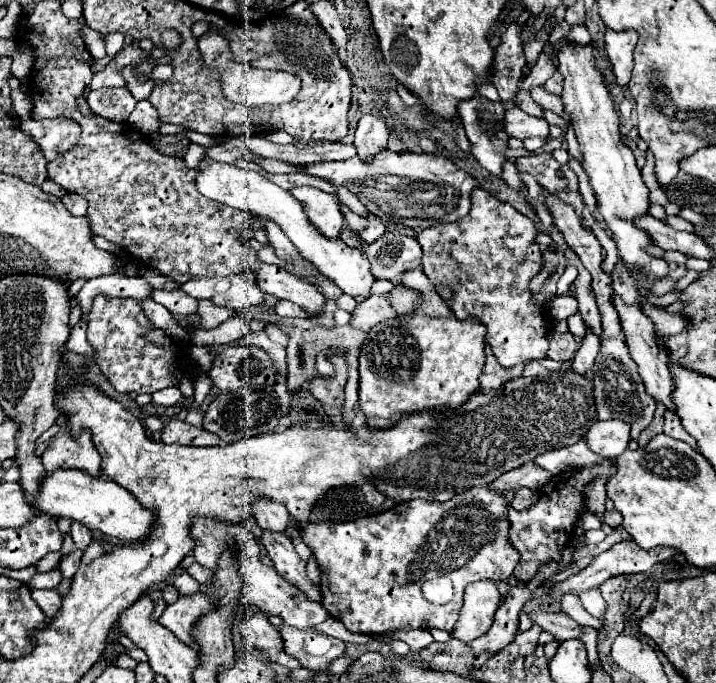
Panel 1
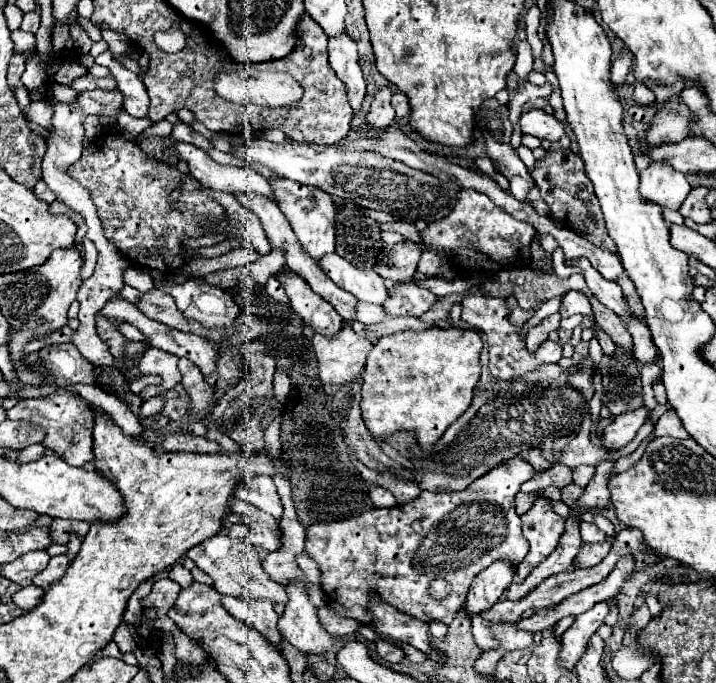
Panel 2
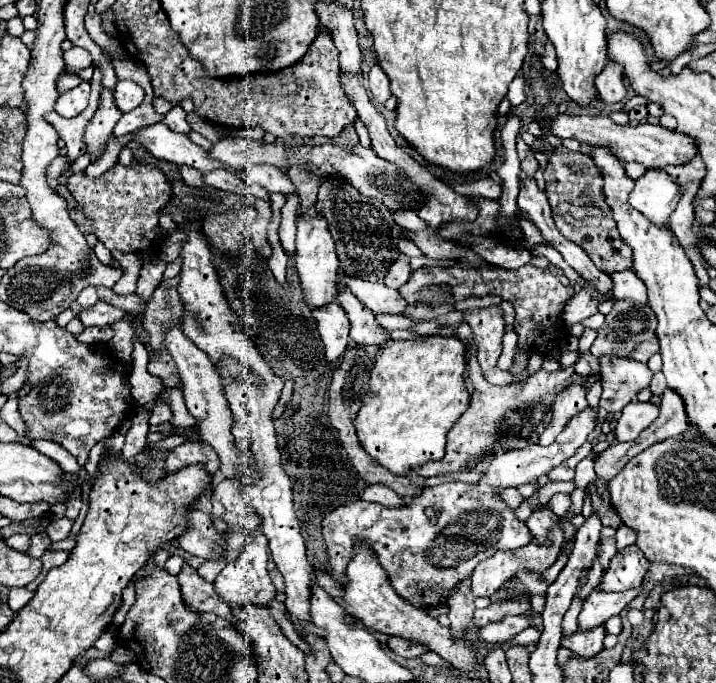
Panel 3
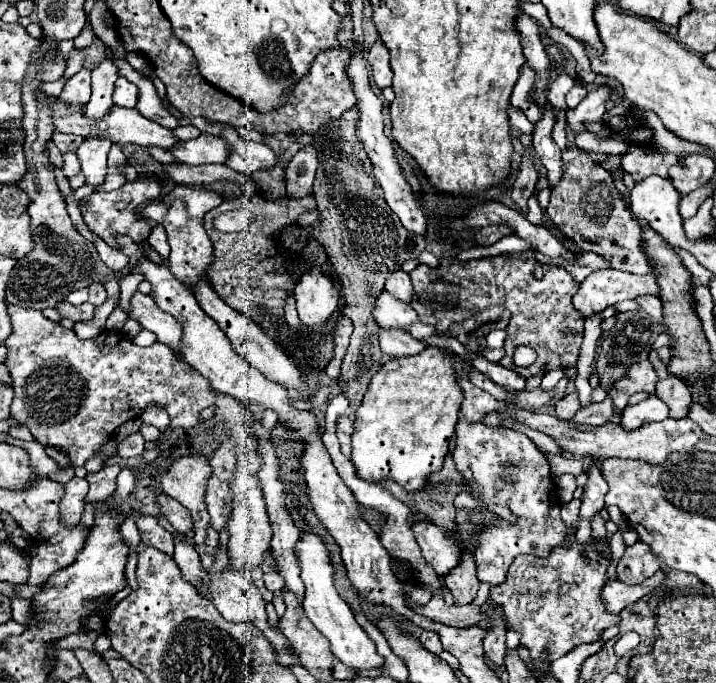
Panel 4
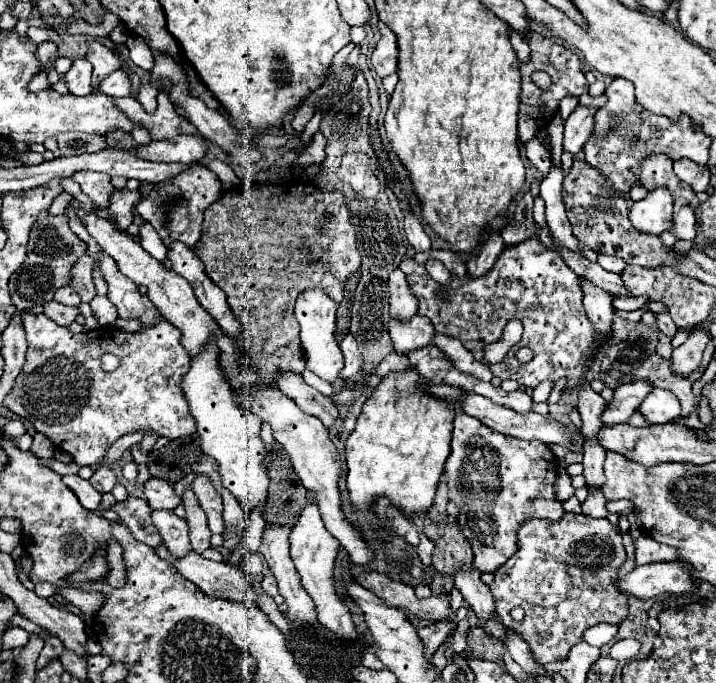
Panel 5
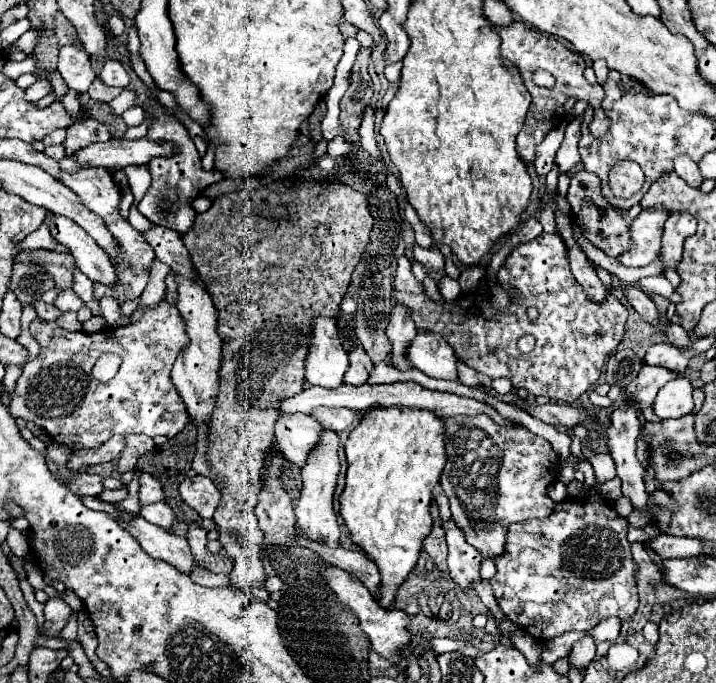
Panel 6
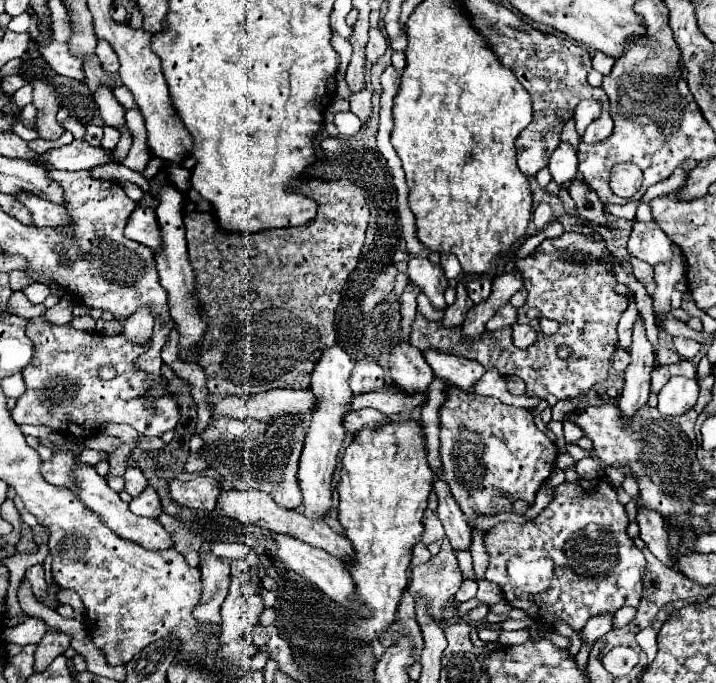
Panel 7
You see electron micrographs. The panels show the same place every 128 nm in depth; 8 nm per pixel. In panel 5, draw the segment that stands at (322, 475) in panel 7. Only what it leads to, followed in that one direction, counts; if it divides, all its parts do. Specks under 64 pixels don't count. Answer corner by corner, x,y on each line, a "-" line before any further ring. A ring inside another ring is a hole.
310,288
302,292
294,308
296,320
300,322
300,340
306,352
306,366
310,372
314,372
316,376
320,376
330,384
340,382
340,370
344,368
344,358
336,342
336,310
338,304
330,300
320,288
-
308,492
308,502
306,502
298,522
292,528
290,544
292,544
290,554
292,554
292,560
296,564
298,574
302,578
302,586
306,588
306,592
310,594
310,598
316,604
318,622
322,626
326,626
328,630
332,630
336,636
342,636
342,638
346,638
350,642
356,642
356,630
354,630
350,612
348,612
346,604
340,602
340,598
336,596
336,590
334,590
332,570
334,570
334,558
338,554
340,542
326,530
324,520
322,520
320,510
318,510
318,504
316,504
316,494
314,492

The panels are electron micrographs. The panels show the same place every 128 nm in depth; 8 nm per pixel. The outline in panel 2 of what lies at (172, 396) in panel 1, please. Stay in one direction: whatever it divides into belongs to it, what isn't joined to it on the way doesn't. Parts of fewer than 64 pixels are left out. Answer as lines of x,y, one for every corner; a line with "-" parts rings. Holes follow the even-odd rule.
154,396
150,400
146,400
138,412
138,418
148,418
148,416
154,416
162,410
162,398
160,396

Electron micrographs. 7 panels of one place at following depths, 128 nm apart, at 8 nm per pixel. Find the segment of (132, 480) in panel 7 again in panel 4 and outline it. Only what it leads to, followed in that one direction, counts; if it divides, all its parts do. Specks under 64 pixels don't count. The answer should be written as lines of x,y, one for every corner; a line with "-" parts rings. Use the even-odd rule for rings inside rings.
164,492
156,494
156,504
160,508
160,514
166,516
166,520
182,534
186,534
188,530
192,530
192,516
190,512
174,498
166,496

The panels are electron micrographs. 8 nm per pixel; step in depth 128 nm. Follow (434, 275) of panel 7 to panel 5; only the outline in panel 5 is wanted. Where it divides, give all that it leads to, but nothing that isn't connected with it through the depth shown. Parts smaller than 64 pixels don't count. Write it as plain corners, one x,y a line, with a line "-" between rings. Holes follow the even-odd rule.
412,212
406,214
406,218
404,218
404,230
406,230
408,244
410,244
416,252
430,252
430,250
432,250
432,244
430,244
428,234
424,232
424,226
420,224
420,220
418,220

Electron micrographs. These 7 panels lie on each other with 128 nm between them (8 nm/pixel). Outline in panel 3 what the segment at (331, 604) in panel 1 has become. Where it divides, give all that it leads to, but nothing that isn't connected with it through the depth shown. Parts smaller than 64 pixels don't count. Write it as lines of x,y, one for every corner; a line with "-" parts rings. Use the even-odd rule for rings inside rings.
586,408
586,410
578,412
576,416
570,418
566,428
558,434
556,442
550,444
550,446
526,444
524,448
510,450
510,452
504,452
504,454
496,454
488,462
484,478
474,486
464,484
464,482
452,482
452,484
440,484
440,486
424,488
424,492
418,498
414,498
412,504
402,506
402,508
386,508
386,506
380,506
380,504
356,500
356,502
350,502
350,504
344,504
344,506
332,510
322,520
324,542
328,546
328,556
330,556
330,572
332,572
330,576
336,578
336,582
340,582
342,586
346,584
344,570
346,570
346,564
350,562
350,558
352,558
352,542
354,542
354,538
360,536
362,540
366,540
374,548
374,552
378,554
380,564
384,566
384,570
390,576
390,582
392,582
394,590
402,598
406,598
416,608
442,604
450,596
452,588
472,574
472,570
476,568
478,562
490,558
496,550
520,548
520,546
528,544
530,538
532,538
530,532
528,532
528,526
518,522
514,512
498,498
498,490
508,488
508,486
520,486
520,484
534,482
540,476
548,474
552,468
556,468
558,464
562,464
566,458
570,458
586,442
586,438
594,432
596,416
598,416
598,408
-
430,508
438,512
438,522
436,524
428,522
426,512

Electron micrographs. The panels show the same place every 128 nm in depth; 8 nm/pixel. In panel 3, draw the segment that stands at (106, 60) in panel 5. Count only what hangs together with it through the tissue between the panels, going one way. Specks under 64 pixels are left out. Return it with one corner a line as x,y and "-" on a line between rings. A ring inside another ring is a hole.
102,88
100,94
100,106
94,112
94,118
88,122
84,130
84,144
86,144
86,154
90,156
90,162
96,162
108,146
108,138
112,136
112,130
116,122
120,120
122,112
114,104
114,94
110,88

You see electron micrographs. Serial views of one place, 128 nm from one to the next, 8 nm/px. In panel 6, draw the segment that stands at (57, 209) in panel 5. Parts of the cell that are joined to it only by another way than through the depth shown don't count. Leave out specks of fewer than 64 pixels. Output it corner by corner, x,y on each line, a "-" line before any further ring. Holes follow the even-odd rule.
46,222
42,223
42,226
38,230
34,230
32,234
28,234
22,244
18,246
20,250
36,250
36,248
46,248
46,250
54,250
54,252
62,252
62,254
68,254
64,246
60,246
52,236
50,236
50,230
46,226

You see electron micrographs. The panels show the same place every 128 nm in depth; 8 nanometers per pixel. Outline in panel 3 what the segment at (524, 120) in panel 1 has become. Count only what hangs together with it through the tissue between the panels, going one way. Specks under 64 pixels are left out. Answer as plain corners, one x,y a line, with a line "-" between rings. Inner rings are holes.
560,114
548,122
550,130
558,138
576,138
578,142
596,146
604,144
604,148
612,148
616,156
620,156
622,164
626,162
640,162
646,168
664,168
668,164
680,166
692,160
692,156
698,152
696,144
688,136
680,136
680,132
668,130
660,124
640,124
640,126
618,126
606,116
568,116

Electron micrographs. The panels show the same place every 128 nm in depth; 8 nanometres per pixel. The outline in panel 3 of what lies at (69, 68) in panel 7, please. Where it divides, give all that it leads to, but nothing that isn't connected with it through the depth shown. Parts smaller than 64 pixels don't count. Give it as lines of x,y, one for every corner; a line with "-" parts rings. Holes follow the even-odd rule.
82,80
76,88
58,96
56,112
64,118
72,118
72,116
80,114
88,106
88,94
90,94
90,82

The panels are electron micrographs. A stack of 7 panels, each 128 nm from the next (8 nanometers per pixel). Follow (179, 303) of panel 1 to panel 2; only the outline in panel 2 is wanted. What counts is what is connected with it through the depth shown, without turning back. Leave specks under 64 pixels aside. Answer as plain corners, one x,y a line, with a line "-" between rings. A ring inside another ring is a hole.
134,266
126,268
123,279
126,284
134,286
140,292
148,292
148,290
154,288
154,284
152,284
152,280
150,280
150,276
148,276
148,272
144,268
134,268

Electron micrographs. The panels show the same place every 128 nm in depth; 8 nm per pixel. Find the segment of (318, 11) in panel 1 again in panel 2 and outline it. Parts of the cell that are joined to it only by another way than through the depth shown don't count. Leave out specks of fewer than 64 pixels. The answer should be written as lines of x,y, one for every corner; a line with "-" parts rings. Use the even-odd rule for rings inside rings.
346,34
330,38
330,66
336,76
344,82
348,104
354,112
362,110
362,100
366,94
366,82
362,78
362,68
358,64
356,42
352,42

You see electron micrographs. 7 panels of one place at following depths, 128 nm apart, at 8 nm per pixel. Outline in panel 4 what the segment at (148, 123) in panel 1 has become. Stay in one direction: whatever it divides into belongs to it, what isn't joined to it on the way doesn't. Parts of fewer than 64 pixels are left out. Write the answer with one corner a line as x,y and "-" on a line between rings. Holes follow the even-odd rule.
118,78
114,88
114,104
124,108
134,108
136,100
138,100
138,88
126,78

